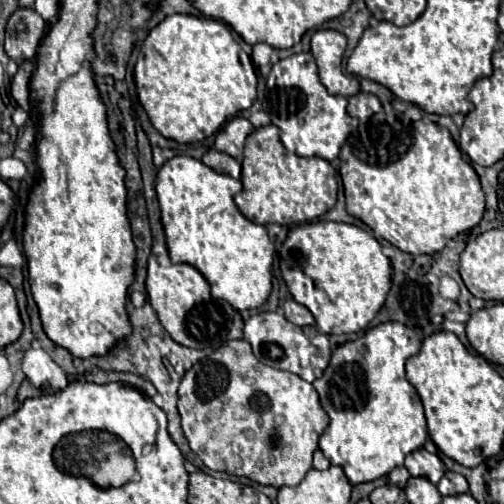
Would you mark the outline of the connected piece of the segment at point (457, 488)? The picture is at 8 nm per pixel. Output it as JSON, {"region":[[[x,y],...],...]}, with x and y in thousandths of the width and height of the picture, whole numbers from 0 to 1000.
{"region":[[[887,935],[867,960],[867,968],[877,984],[915,982],[931,974],[931,962],[923,954],[923,946],[915,946],[911,938]]]}

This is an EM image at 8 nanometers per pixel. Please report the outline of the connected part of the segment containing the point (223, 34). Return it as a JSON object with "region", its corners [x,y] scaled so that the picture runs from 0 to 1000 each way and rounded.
{"region":[[[355,26],[331,30],[296,62],[268,125],[268,169],[280,212],[323,272],[355,284],[403,280],[508,198],[504,127],[458,65],[438,42]]]}

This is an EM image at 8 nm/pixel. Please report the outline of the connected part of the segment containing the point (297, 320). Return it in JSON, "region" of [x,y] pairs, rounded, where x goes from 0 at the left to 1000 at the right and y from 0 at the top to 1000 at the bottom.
{"region":[[[569,593],[565,601],[562,601],[562,621],[565,621],[565,629],[577,637],[577,641],[585,641],[585,645],[625,645],[625,633],[621,633],[621,625],[617,625],[617,617],[605,609],[605,605],[597,605],[597,601],[589,601],[585,593]]]}

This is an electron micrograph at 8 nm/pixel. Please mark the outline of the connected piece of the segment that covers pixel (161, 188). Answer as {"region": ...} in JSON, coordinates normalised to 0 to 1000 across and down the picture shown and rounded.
{"region":[[[351,308],[335,315],[312,343],[308,359],[312,399],[319,415],[319,442],[331,474],[331,498],[343,522],[371,522],[399,538],[399,546],[419,565],[419,585],[427,593],[442,593],[458,601],[470,617],[510,613],[518,609],[538,581],[538,526],[546,490],[530,470],[526,446],[510,446],[478,427],[470,407],[462,403],[466,383],[478,379],[478,359],[458,355],[454,347],[431,343],[399,319],[367,308]]]}

